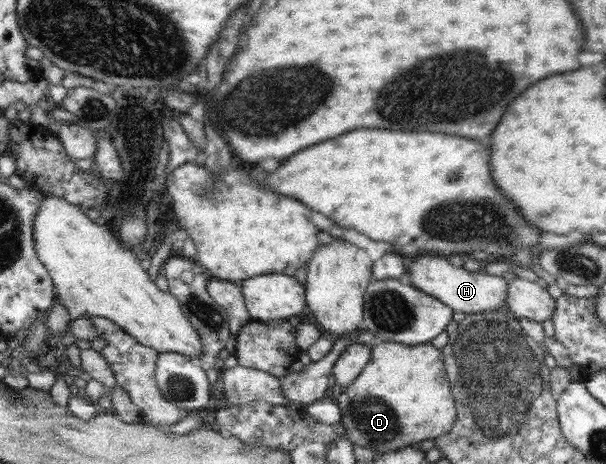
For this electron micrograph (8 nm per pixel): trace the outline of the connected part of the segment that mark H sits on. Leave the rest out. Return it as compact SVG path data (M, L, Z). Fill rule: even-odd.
M416 255L412 261L408 260L408 263L409 266L405 269L405 283L444 302L453 312L461 312L466 315L506 308L504 299L506 299L508 283L507 279L502 276L496 277L496 275L486 273L482 275L477 268L469 271L462 267L455 267L448 262L446 256L441 255Z

